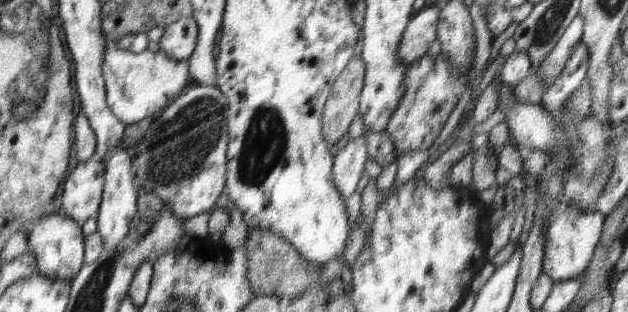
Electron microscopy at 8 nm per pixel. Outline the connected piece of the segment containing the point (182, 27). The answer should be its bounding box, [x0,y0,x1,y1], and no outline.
[159,17,198,61]

